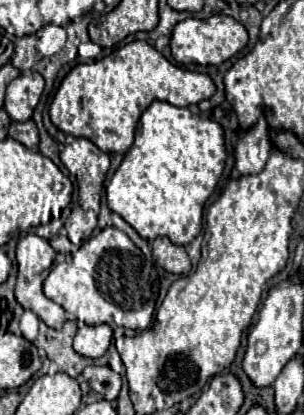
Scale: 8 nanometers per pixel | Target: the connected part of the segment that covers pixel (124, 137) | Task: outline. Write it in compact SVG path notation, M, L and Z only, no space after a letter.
M131 41L95 63L71 69L49 107L49 115L65 135L85 137L107 153L125 153L133 145L133 131L141 113L153 101L187 107L209 99L213 93L215 83L207 73L173 65L147 41Z

